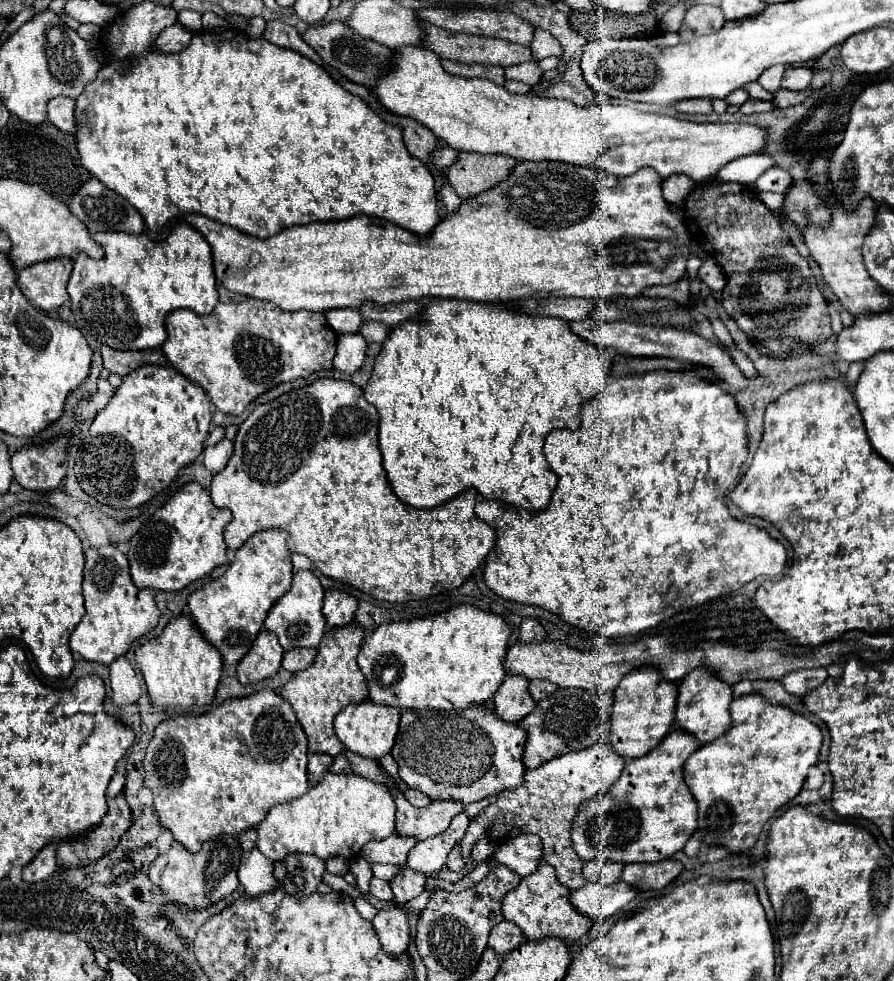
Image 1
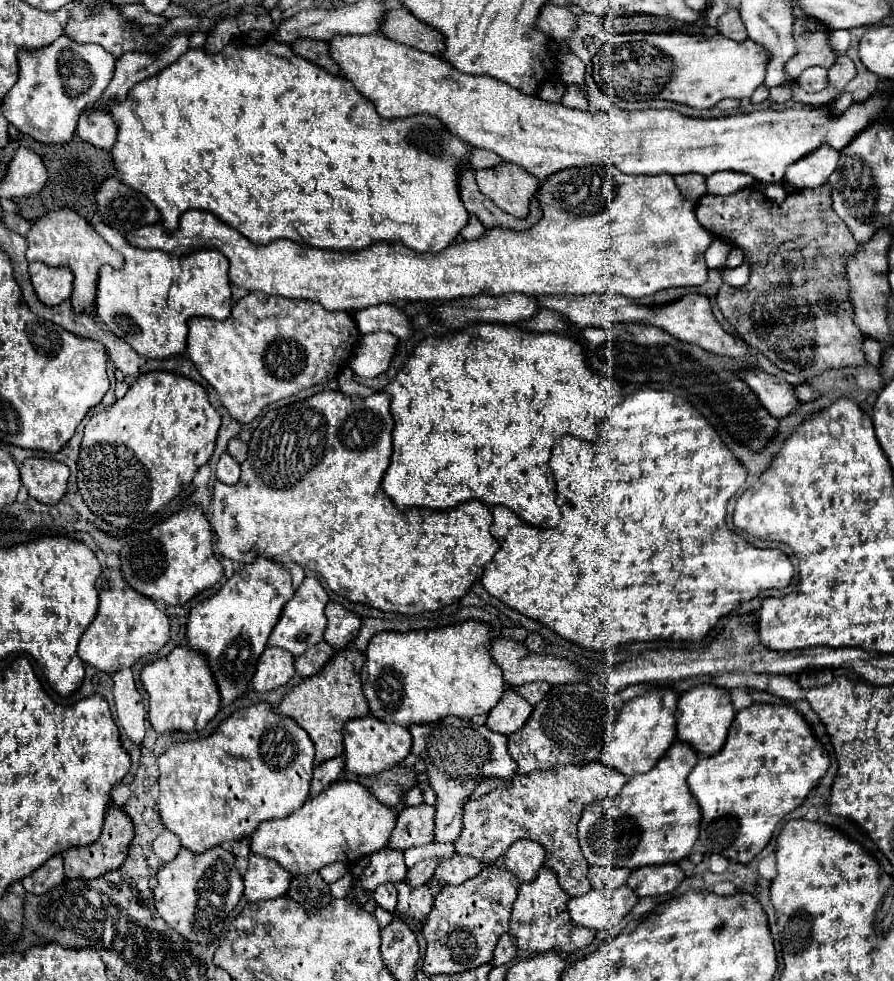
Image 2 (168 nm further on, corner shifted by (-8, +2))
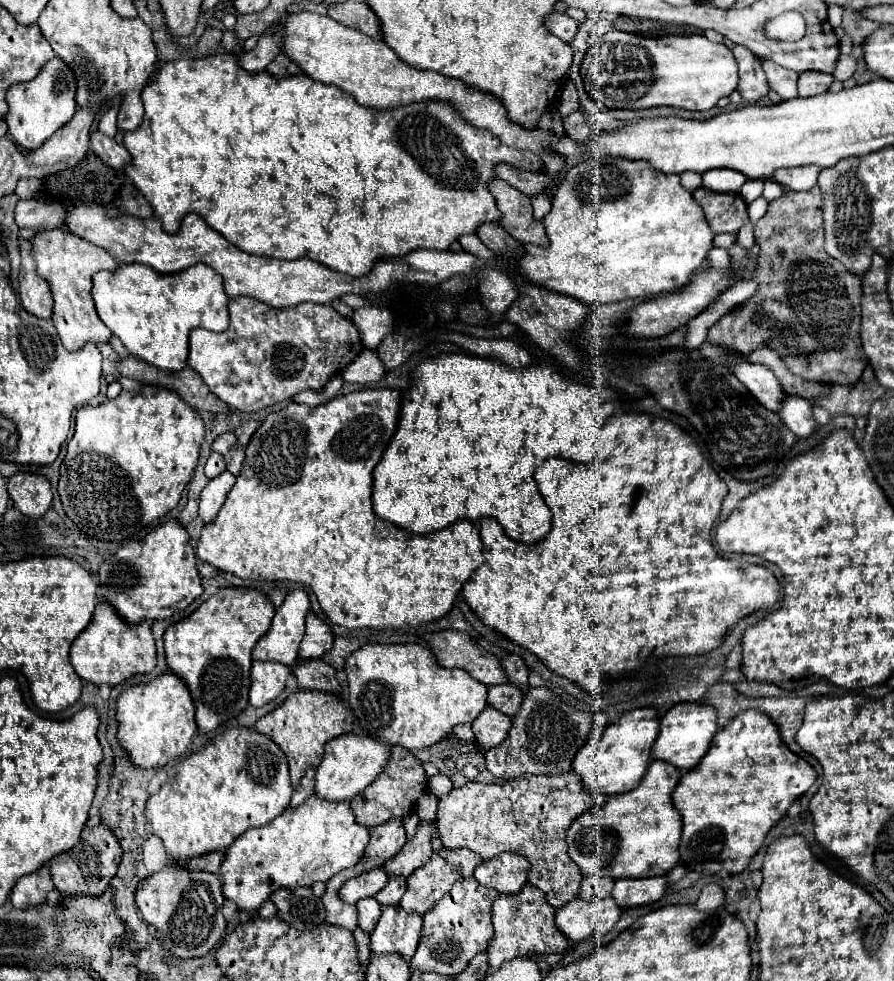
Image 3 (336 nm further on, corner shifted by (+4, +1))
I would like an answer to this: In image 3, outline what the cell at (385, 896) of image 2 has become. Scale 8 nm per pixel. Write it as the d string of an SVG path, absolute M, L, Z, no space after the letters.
M365 897L365 901L357 901L357 927L365 933L371 933L381 915L381 905L373 897Z

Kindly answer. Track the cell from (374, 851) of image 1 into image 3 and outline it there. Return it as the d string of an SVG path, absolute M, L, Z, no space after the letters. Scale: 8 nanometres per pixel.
M373 869L373 871L369 871L369 873L363 873L361 877L349 879L349 881L339 889L339 899L345 901L345 903L349 903L349 905L355 905L359 899L375 897L377 891L381 891L387 881L389 881L389 879L385 877L385 871L383 871L383 869Z

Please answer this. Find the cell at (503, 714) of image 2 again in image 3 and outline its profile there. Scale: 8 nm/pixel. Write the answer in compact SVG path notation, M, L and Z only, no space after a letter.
M483 709L481 715L473 721L473 733L475 743L481 749L481 753L489 751L495 745L501 745L509 733L509 717L503 717L503 713L497 713L497 709Z

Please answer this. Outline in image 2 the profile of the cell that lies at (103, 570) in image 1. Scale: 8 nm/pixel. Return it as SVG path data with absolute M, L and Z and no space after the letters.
M103 568L97 578L99 610L87 632L79 640L79 658L103 672L117 672L133 666L141 656L159 652L169 640L169 618L155 600L129 588L119 568Z

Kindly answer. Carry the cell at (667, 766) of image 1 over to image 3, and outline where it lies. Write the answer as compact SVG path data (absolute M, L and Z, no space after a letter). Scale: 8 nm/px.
M653 761L649 765L649 773L645 773L645 781L633 793L625 793L625 797L609 797L609 801L601 809L585 811L567 831L569 857L579 865L583 875L611 877L611 879L643 879L643 877L659 877L667 875L679 861L677 845L681 839L681 817L677 817L677 809L673 809L671 793L679 783L679 769L665 761Z

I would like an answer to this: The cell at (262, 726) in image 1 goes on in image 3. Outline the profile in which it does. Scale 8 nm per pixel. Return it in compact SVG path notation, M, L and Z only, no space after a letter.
M235 727L217 735L203 751L197 751L177 763L173 777L159 789L159 793L149 797L145 817L151 825L151 833L163 841L169 859L187 861L213 851L225 851L247 829L271 823L289 807L291 793L289 769L281 749L261 733Z

